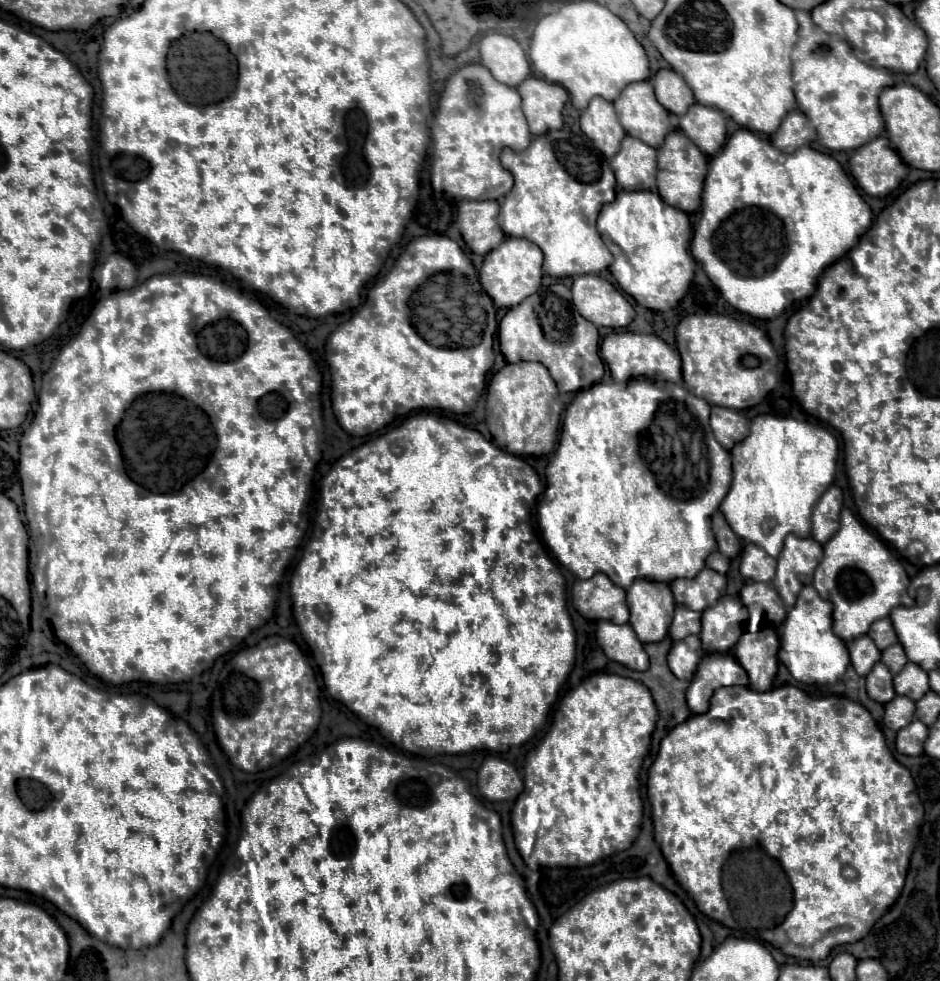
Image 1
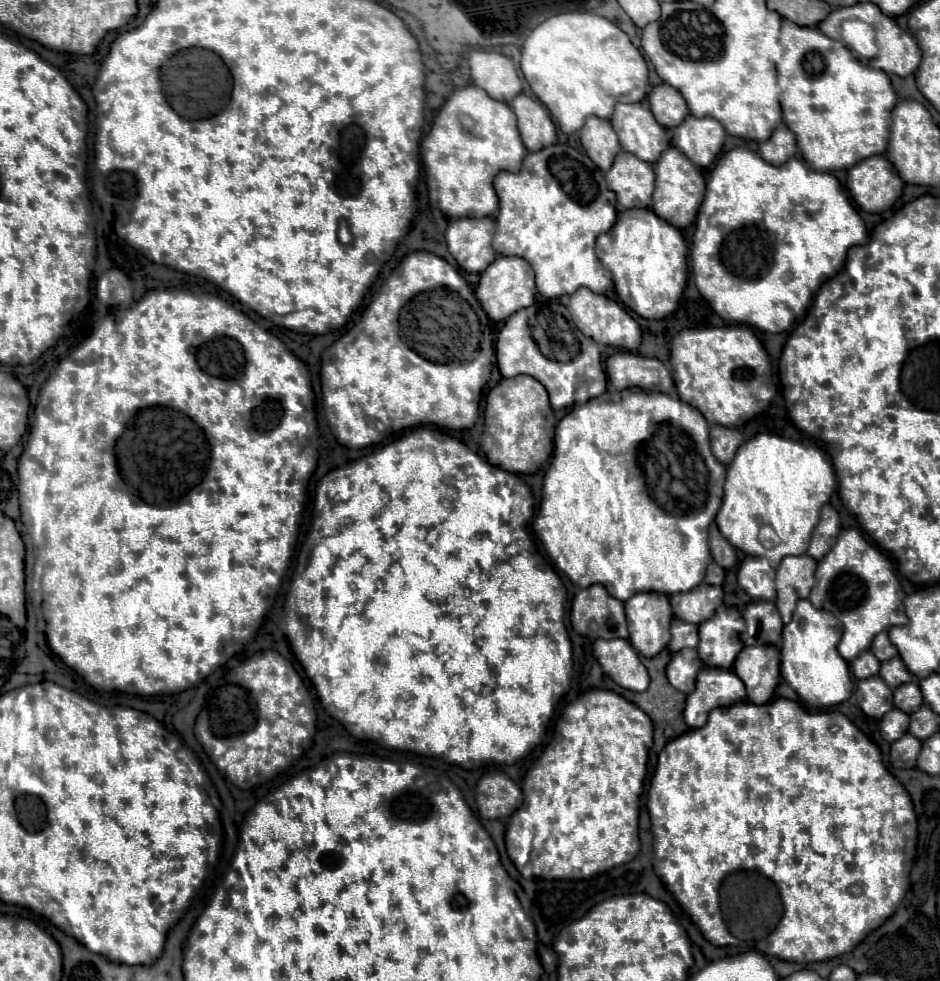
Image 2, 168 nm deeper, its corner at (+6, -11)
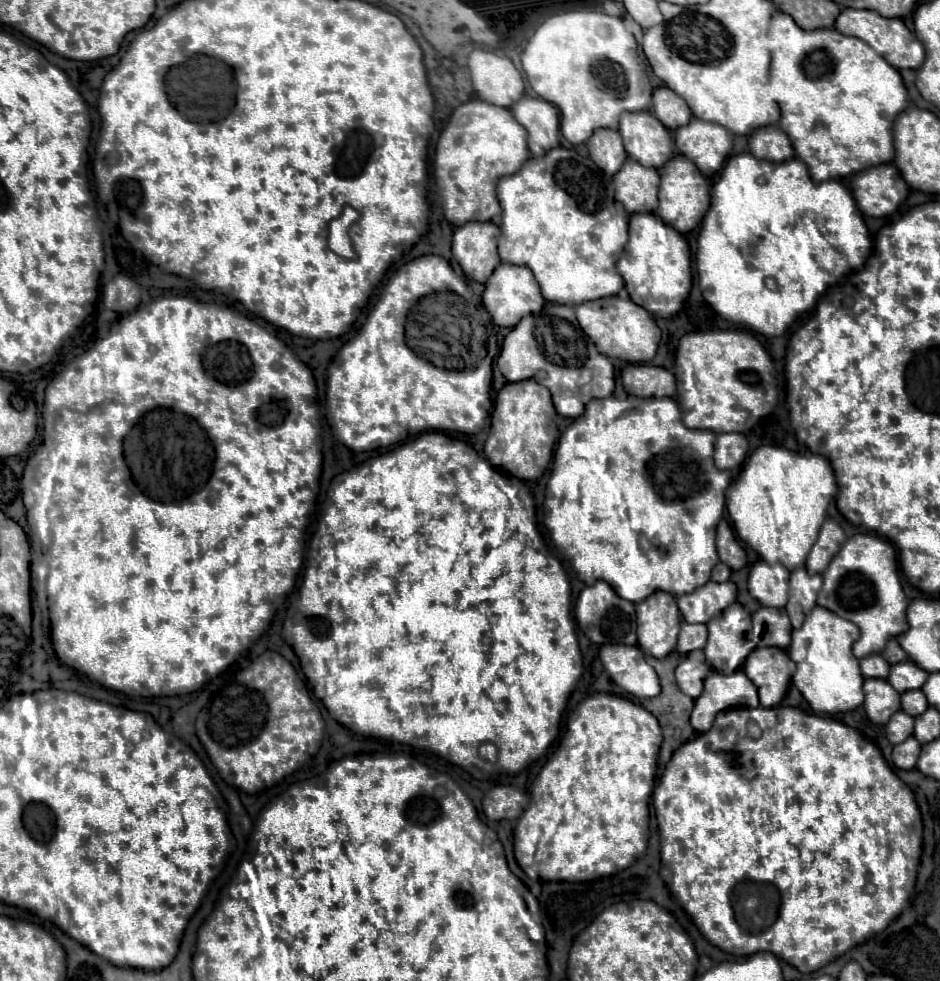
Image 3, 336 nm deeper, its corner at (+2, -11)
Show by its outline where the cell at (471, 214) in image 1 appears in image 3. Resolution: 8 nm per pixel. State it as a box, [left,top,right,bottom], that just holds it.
[451,222,501,282]

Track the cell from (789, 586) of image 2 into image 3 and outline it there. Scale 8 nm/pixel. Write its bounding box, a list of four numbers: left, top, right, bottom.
[785,568,821,628]

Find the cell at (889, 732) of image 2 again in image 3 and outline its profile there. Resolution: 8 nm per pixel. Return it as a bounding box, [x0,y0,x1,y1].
[885,710,913,744]

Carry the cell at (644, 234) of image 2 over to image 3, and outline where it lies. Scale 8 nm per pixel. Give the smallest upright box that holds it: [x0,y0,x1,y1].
[617,214,692,316]

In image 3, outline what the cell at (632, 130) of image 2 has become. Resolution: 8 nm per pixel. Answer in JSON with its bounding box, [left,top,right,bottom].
[619,112,673,168]

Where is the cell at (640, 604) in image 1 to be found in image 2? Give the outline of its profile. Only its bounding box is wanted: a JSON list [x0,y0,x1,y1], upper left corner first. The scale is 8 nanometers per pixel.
[625,592,671,658]

